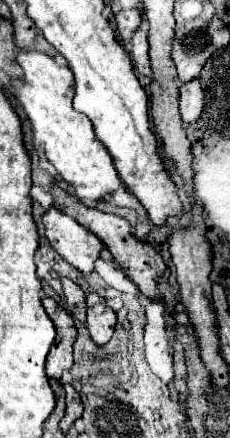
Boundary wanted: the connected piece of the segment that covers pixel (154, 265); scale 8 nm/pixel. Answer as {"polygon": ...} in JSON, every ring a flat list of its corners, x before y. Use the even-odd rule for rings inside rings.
{"polygon":[[54,185,52,189,52,197,54,197,54,205,60,207,62,211,66,211,70,217,74,217,80,225,84,225,86,229,90,229,106,247,108,251,114,255,114,259,118,263,122,263,122,267,128,269,130,277,134,279,134,283,138,283,140,291,148,297,148,299,160,299,160,291,156,287,156,281,162,277,162,273,166,271,166,265,162,261,162,257,154,251,154,247,150,247,148,243,140,243,138,239,132,237,130,233,130,223,122,217,116,217,116,215,108,215,108,213,102,213,102,211,96,211,96,209,88,209,84,205,78,203,78,199,74,195,68,195,66,191,62,191,58,185]]}

